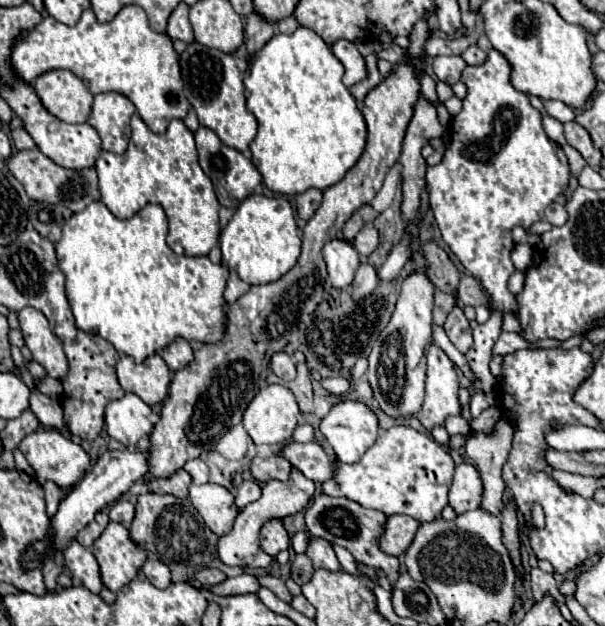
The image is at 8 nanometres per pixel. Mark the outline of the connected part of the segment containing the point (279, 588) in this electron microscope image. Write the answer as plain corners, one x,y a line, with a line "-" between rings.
259,576
257,580
259,580
261,586
269,588
279,600
291,602
291,594
289,594
289,590
287,590
287,586
285,586
283,580
279,580
279,578
275,578
275,576

